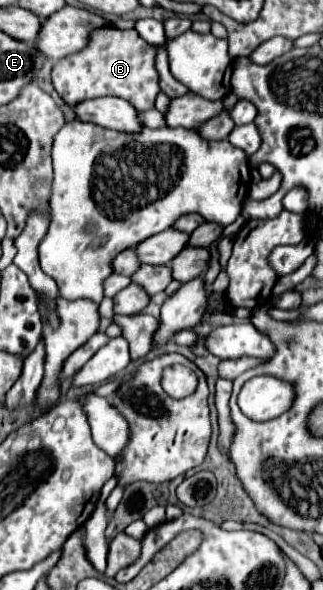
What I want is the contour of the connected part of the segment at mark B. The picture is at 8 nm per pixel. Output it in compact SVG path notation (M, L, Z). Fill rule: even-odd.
M108 26L92 34L88 48L62 58L52 70L52 82L68 106L100 96L118 96L132 102L138 110L152 110L154 100L160 94L156 52L158 46L148 44L136 30L118 30Z

